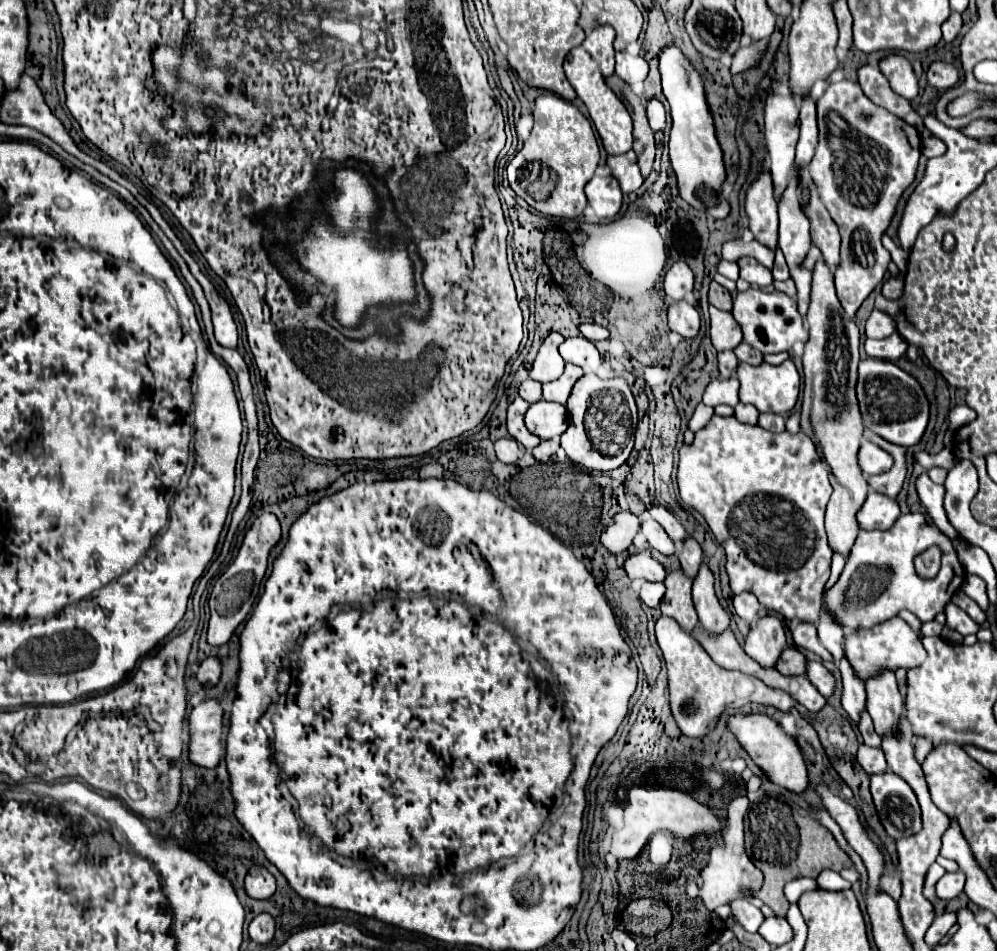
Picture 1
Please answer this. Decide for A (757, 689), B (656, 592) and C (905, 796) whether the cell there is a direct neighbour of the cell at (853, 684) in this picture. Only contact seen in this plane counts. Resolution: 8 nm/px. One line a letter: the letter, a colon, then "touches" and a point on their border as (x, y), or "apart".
A: apart
B: apart
C: apart

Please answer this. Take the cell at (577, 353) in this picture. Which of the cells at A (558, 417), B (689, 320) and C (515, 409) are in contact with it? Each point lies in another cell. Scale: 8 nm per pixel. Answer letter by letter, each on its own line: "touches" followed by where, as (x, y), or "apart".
A: apart
B: apart
C: apart

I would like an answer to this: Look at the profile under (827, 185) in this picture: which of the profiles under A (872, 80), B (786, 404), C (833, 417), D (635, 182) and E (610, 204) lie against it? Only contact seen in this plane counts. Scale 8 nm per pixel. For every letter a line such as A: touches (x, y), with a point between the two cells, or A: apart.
A: touches (884, 107)
B: apart
C: touches (837, 297)
D: apart
E: apart

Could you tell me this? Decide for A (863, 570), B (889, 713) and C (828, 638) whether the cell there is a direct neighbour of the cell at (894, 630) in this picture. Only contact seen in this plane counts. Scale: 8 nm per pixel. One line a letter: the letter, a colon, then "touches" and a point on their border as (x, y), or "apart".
A: touches (873, 625)
B: touches (878, 673)
C: touches (842, 642)

